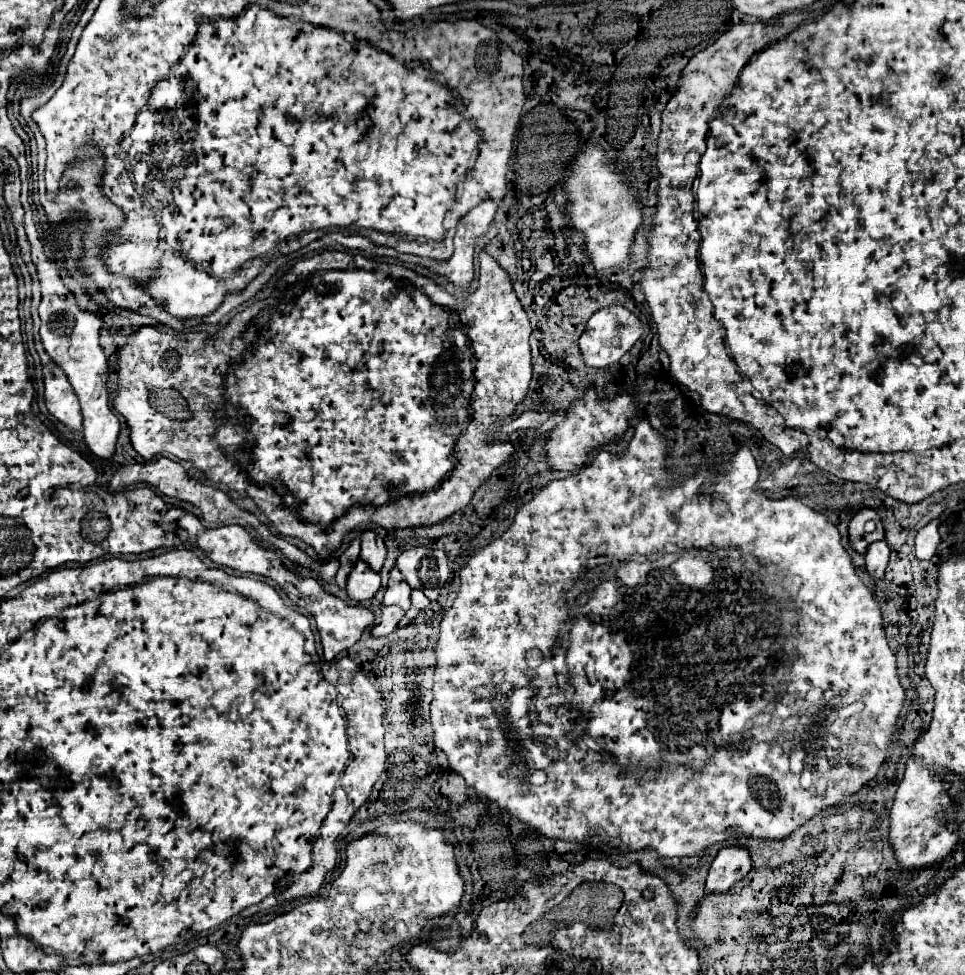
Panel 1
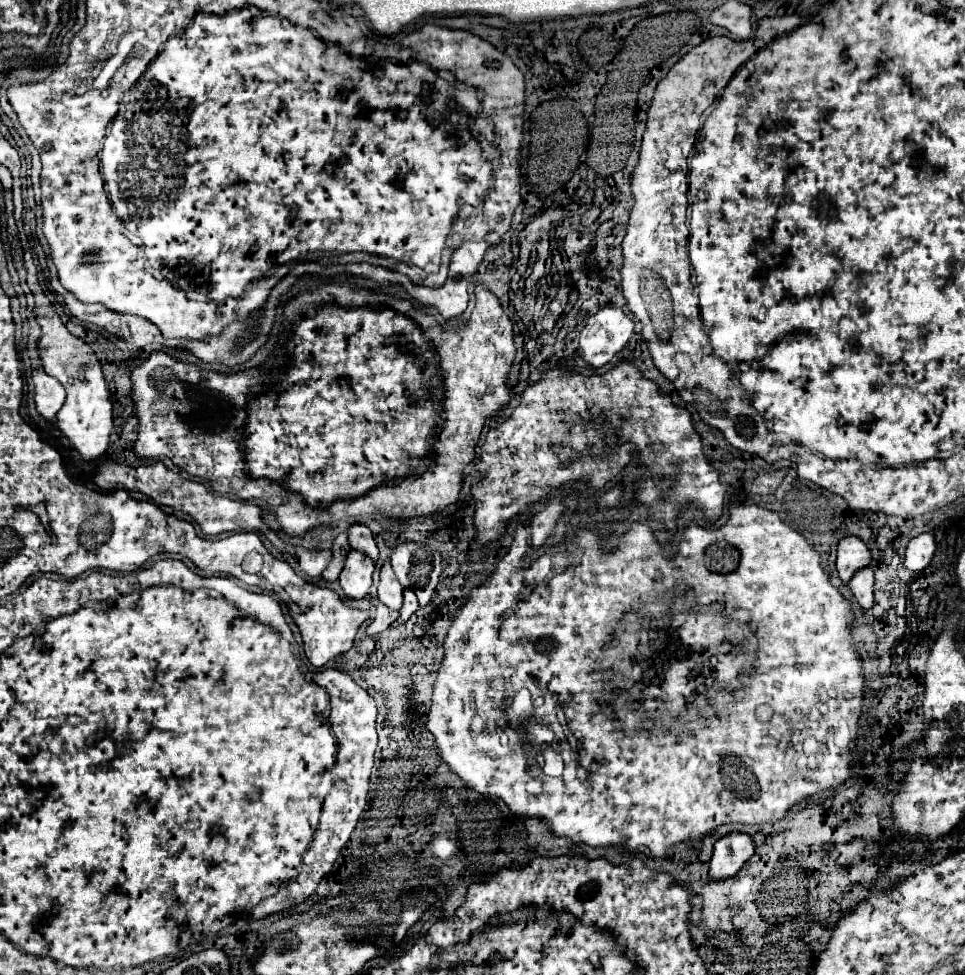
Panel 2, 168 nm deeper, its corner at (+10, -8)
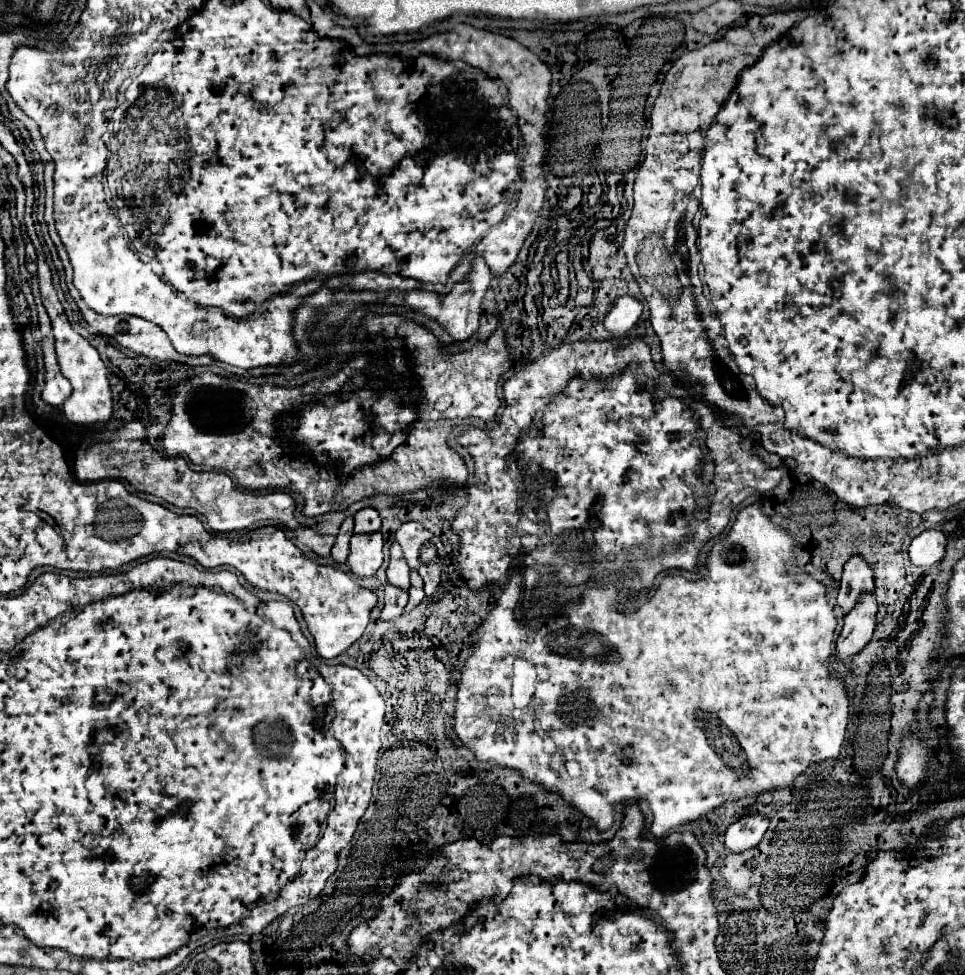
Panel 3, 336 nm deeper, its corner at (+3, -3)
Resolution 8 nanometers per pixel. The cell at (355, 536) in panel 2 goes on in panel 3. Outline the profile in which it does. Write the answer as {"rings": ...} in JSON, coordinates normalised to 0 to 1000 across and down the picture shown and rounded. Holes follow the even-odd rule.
{"rings":[[[374,522],[368,526],[368,547],[391,547],[395,543],[395,530],[389,522]]]}

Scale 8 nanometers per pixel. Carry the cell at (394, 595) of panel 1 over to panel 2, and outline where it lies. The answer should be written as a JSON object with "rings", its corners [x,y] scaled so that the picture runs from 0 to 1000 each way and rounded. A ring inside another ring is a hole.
{"rings":[[[404,574],[398,576],[394,585],[394,597],[392,597],[392,613],[396,619],[400,619],[406,626],[417,624],[417,599],[410,595]]]}

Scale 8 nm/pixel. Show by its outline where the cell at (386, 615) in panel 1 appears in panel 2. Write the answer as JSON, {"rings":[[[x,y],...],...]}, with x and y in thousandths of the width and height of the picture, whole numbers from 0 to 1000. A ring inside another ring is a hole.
{"rings":[[[392,619],[390,622],[390,634],[383,638],[383,642],[379,644],[379,648],[381,650],[394,650],[394,648],[398,648],[410,636],[412,636],[412,628],[410,626],[404,626],[404,624]]]}

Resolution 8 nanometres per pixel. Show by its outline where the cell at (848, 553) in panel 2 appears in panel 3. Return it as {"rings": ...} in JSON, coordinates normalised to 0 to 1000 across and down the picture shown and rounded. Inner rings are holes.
{"rings":[[[882,569],[882,573],[874,582],[872,602],[869,602],[869,621],[874,629],[882,627],[888,616],[888,610],[894,606],[905,606],[905,584],[894,573],[894,569]]]}

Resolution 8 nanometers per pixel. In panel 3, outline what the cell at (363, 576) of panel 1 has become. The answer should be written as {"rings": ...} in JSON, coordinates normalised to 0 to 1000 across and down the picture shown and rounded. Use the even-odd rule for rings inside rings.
{"rings":[[[395,547],[384,549],[366,549],[364,553],[364,567],[360,579],[364,588],[372,594],[387,592],[397,577],[397,551]]]}

